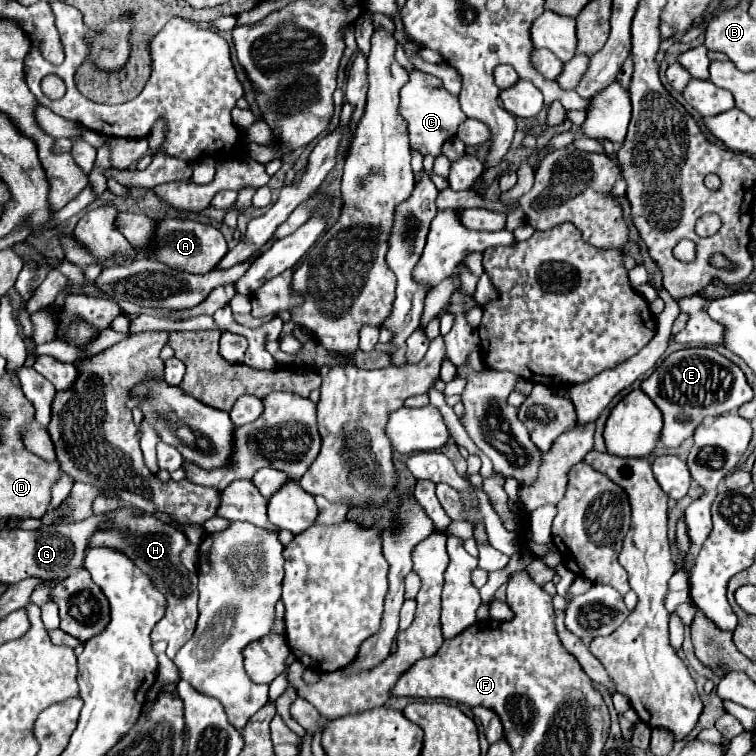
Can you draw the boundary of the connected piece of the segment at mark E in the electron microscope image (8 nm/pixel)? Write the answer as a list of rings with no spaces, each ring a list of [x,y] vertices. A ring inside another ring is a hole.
[[[707,346],[685,348],[669,354],[663,364],[641,382],[641,390],[663,414],[661,442],[667,448],[677,448],[685,438],[693,436],[693,430],[705,416],[727,414],[753,398],[753,390],[749,388],[743,372],[717,350]]]

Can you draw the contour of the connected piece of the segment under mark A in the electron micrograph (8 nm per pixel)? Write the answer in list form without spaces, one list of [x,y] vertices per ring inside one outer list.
[[[161,220],[157,224],[157,256],[155,260],[175,268],[175,270],[183,270],[183,272],[191,272],[191,274],[205,274],[207,270],[213,270],[213,266],[219,264],[219,260],[227,254],[227,242],[223,238],[223,234],[211,226],[211,224],[203,224],[203,222],[193,222],[193,220]]]

